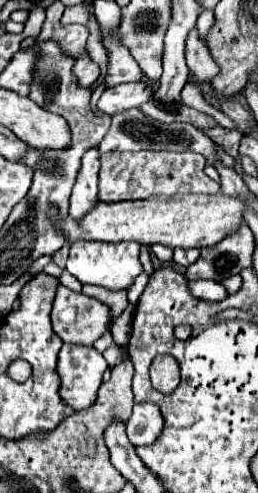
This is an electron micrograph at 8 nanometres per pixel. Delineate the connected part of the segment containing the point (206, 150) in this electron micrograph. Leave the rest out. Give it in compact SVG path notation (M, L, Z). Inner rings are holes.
M131 108L125 112L119 112L111 118L111 128L109 134L105 136L105 140L99 144L99 152L107 154L107 152L137 152L143 148L157 148L157 150L179 150L179 148L195 148L197 152L201 152L207 158L207 164L213 166L219 160L219 152L217 152L217 144L203 134L199 128L195 128L193 124L185 124L185 122L173 122L173 124L159 124L153 122L153 118L145 116L139 112L139 108Z

